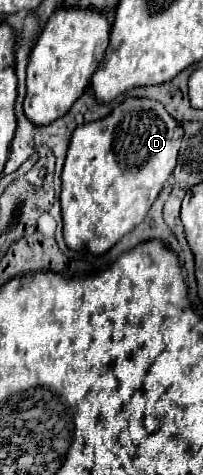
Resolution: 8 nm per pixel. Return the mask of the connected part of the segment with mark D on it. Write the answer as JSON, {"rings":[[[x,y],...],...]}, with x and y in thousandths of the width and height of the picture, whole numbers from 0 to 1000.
{"rings":[[[626,208],[537,246],[360,276],[310,352],[310,495],[340,524],[527,533],[616,491],[714,461],[813,381],[842,373],[901,267],[754,208]]]}

